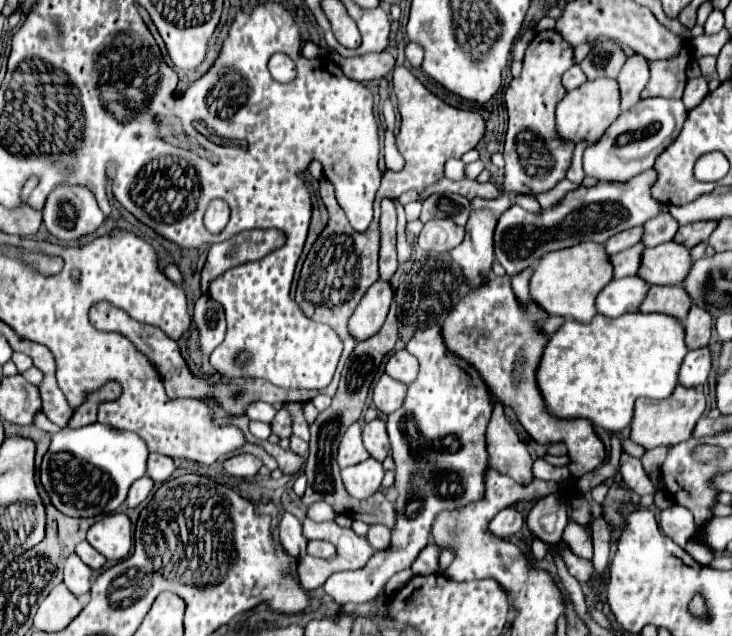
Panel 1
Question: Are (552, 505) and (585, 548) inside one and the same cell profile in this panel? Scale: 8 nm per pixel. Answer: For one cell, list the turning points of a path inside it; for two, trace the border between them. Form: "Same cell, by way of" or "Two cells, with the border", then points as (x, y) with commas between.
Two cells, with the border (562, 543), (561, 538), (563, 532), (565, 531), (565, 528), (567, 527), (567, 524), (570, 521)

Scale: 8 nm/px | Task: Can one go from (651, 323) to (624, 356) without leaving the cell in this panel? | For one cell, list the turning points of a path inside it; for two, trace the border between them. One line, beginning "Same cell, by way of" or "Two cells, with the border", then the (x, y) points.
Same cell, by way of (630, 337)

